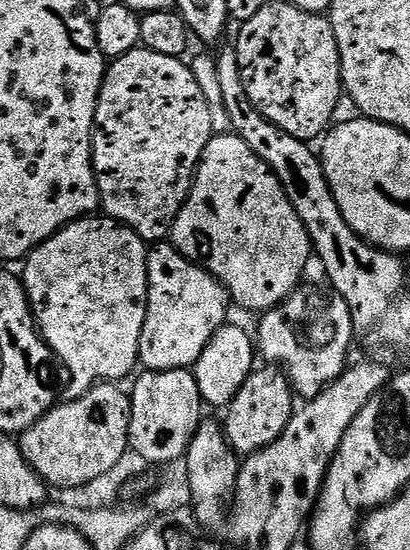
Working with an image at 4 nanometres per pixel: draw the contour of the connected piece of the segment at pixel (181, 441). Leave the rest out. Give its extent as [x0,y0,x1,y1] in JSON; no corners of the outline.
[130,370,203,465]

